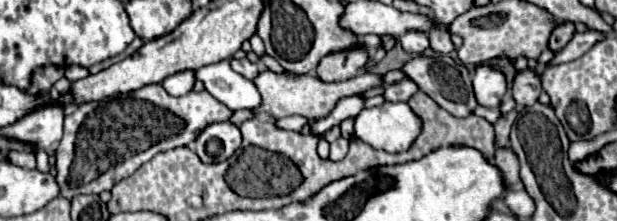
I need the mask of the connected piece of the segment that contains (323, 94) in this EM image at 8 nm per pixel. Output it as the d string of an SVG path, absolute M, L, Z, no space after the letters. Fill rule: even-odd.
M264 70L254 80L254 84L262 94L262 108L266 112L270 112L274 118L300 114L300 116L304 116L308 120L320 120L320 118L326 118L332 112L332 108L336 106L338 100L342 100L346 96L354 96L354 94L364 94L370 88L380 88L380 86L384 86L384 80L382 80L380 74L364 72L364 74L358 74L358 76L350 78L350 80L328 84L328 82L322 82L320 78L312 78L308 74L296 76L296 74L290 74L290 72L274 74L270 70Z

